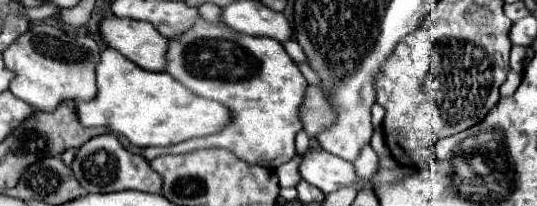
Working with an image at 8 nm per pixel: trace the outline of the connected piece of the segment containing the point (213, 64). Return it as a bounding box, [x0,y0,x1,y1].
[143,17,307,169]

